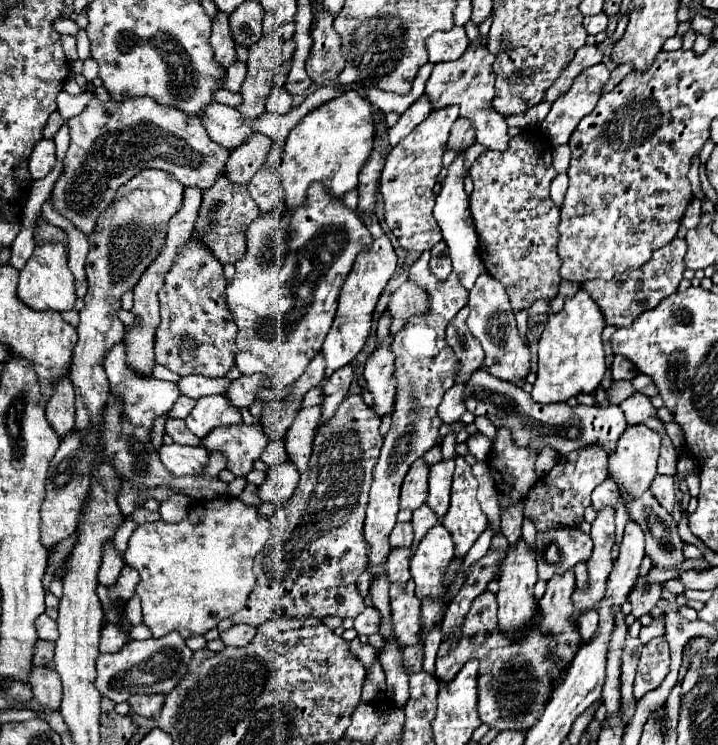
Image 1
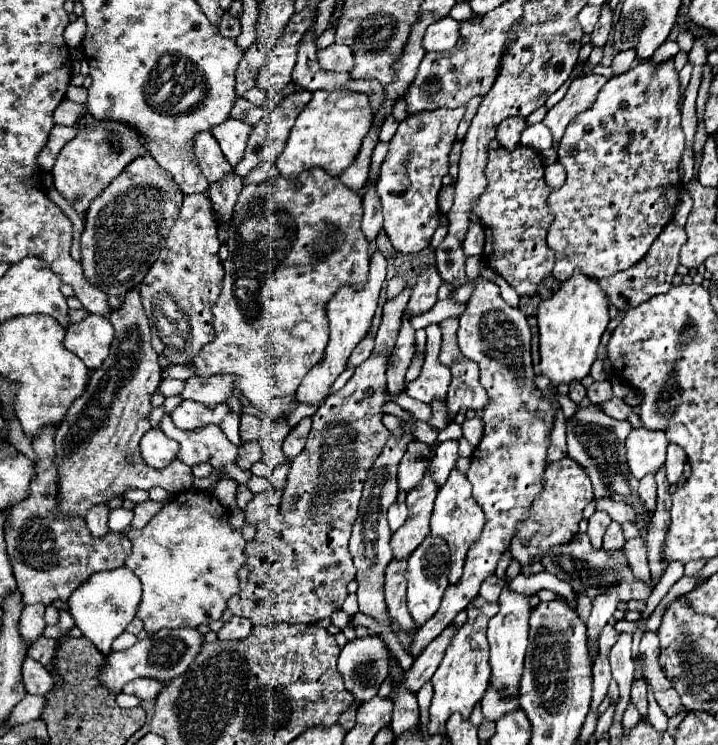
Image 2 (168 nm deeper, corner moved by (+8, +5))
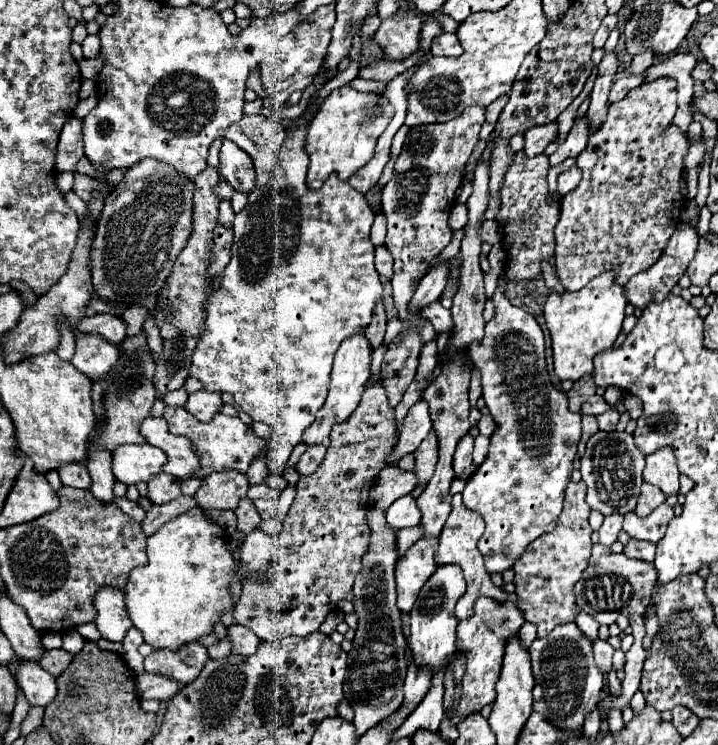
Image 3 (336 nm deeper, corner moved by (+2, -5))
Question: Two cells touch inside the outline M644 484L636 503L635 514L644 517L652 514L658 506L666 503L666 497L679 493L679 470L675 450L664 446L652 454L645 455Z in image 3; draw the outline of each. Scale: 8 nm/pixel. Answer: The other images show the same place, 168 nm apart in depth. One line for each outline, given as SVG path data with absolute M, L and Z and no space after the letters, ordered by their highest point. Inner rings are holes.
M664 446L652 454L645 455L644 483L657 486L666 497L679 493L679 470L675 450L672 446Z
M644 483L640 486L640 494L634 512L641 517L649 516L658 506L664 503L666 503L665 493L657 486Z

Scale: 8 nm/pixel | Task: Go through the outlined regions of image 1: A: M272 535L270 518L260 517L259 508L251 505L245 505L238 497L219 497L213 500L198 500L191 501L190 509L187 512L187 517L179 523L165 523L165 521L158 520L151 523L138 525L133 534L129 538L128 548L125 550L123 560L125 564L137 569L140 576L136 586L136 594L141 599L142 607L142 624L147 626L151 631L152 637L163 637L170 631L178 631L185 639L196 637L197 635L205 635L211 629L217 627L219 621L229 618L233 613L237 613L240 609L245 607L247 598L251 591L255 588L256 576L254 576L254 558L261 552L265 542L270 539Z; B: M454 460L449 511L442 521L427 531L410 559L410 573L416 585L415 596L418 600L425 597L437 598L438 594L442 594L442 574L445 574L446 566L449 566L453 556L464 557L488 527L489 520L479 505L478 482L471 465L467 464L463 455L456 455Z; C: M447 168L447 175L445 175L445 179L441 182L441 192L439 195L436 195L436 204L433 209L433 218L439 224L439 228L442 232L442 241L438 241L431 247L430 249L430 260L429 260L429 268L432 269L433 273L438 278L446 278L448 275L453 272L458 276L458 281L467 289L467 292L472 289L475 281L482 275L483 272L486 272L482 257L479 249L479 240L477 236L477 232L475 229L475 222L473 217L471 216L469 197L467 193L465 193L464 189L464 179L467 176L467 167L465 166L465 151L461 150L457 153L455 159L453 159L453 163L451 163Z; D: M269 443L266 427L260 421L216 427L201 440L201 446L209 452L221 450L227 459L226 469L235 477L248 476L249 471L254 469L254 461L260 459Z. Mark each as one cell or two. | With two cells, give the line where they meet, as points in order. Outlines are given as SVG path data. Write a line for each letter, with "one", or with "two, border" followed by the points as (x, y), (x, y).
A: one
B: two, border (440, 521), (451, 535), (456, 555)
C: two, border (442, 239), (446, 244), (452, 271)
D: one

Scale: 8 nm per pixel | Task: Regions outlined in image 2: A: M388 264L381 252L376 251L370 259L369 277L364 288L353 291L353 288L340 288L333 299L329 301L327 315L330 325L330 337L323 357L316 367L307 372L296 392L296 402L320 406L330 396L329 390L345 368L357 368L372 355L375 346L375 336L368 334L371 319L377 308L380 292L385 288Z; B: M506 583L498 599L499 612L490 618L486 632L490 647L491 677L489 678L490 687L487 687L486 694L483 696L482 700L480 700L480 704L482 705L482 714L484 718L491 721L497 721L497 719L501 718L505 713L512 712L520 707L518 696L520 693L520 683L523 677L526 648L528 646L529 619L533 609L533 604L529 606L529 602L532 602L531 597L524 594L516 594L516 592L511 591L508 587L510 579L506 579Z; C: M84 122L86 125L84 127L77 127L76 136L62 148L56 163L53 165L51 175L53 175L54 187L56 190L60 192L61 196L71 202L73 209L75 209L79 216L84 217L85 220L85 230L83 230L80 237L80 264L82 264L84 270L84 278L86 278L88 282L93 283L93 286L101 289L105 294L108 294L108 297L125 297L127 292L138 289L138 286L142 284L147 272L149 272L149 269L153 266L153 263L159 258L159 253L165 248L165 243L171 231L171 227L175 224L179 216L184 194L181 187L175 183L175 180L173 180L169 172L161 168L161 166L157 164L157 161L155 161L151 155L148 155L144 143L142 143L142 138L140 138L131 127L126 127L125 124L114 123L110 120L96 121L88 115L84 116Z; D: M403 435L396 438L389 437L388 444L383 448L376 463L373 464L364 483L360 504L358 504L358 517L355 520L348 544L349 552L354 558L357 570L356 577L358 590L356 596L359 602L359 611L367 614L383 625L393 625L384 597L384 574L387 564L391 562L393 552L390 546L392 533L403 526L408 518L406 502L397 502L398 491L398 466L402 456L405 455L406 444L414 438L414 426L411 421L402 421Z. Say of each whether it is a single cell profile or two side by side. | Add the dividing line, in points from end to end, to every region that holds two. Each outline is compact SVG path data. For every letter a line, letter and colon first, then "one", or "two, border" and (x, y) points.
A: two, border (367, 333), (352, 350), (348, 357), (347, 367)
B: two, border (490, 687), (495, 688), (504, 697), (517, 697)
C: two, border (147, 154), (135, 157), (91, 201), (84, 217)
D: two, border (396, 501), (387, 509), (387, 523), (392, 532)

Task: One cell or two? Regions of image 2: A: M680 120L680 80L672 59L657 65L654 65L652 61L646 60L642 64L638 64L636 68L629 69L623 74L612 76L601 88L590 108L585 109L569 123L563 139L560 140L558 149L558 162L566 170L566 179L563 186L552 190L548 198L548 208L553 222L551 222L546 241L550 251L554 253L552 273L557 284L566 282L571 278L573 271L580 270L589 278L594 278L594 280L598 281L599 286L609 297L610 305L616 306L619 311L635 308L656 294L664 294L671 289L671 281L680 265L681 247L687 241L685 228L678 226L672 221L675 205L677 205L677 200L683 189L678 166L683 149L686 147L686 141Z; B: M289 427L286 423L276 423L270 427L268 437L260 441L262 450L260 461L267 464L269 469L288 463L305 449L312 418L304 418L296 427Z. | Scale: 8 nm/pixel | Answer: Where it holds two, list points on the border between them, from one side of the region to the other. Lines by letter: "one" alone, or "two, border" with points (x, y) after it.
A: two, border (672, 221), (658, 234), (640, 259), (631, 266), (610, 276), (602, 277), (598, 281)
B: two, border (292, 428), (281, 445), (282, 452), (288, 460)

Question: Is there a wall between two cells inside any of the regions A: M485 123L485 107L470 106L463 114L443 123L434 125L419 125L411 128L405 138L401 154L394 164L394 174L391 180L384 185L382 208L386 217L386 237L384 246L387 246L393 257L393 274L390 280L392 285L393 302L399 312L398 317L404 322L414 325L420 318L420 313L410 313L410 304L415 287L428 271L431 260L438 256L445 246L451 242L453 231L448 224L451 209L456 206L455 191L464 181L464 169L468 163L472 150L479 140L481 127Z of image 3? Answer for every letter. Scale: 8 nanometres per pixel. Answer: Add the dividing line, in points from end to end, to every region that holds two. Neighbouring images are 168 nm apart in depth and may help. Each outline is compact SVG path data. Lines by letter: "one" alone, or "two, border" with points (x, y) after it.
A: one

